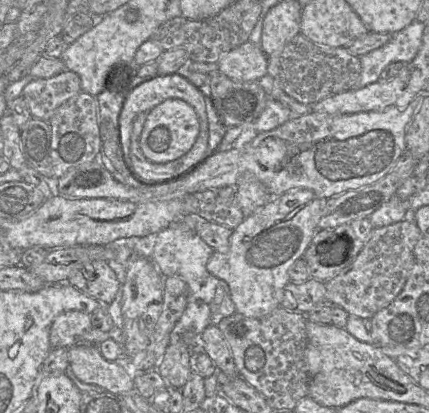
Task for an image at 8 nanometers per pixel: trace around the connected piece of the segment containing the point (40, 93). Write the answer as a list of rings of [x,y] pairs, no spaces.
[[[65,69],[50,78],[33,78],[21,95],[29,106],[32,118],[49,121],[59,106],[80,91],[79,75]]]

